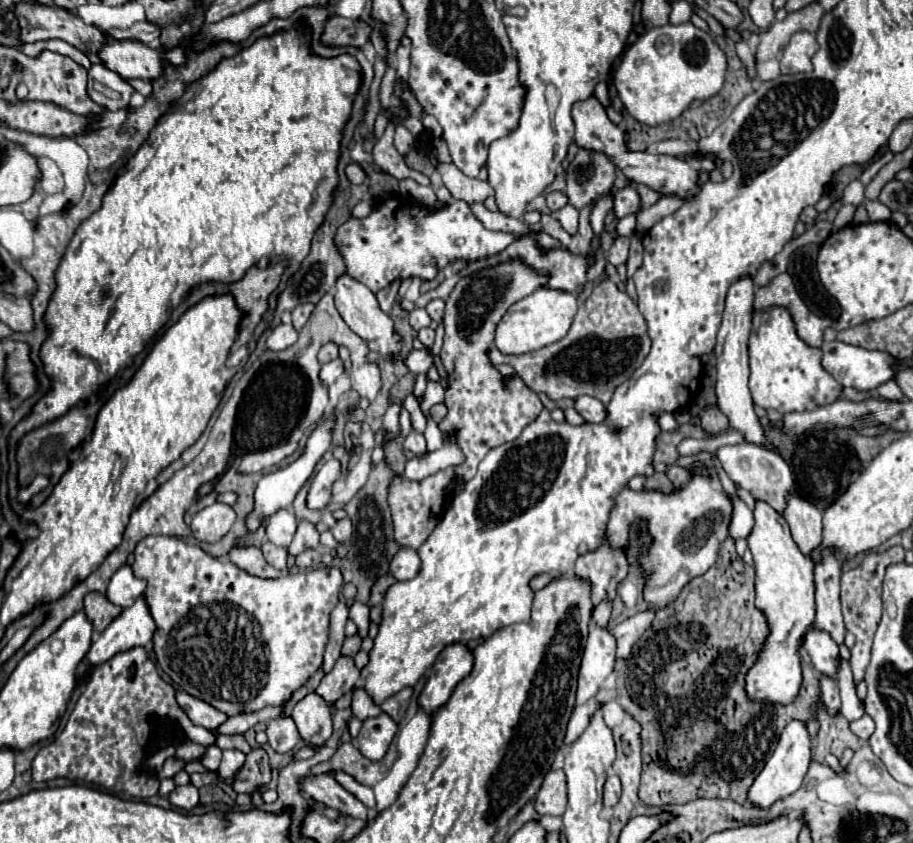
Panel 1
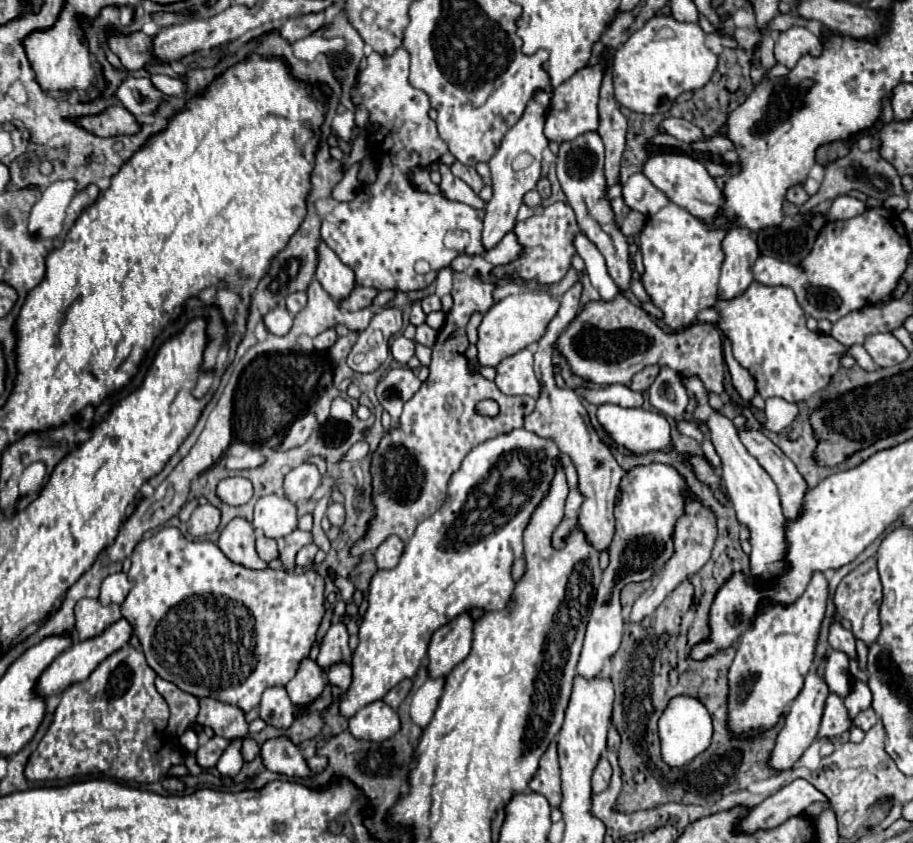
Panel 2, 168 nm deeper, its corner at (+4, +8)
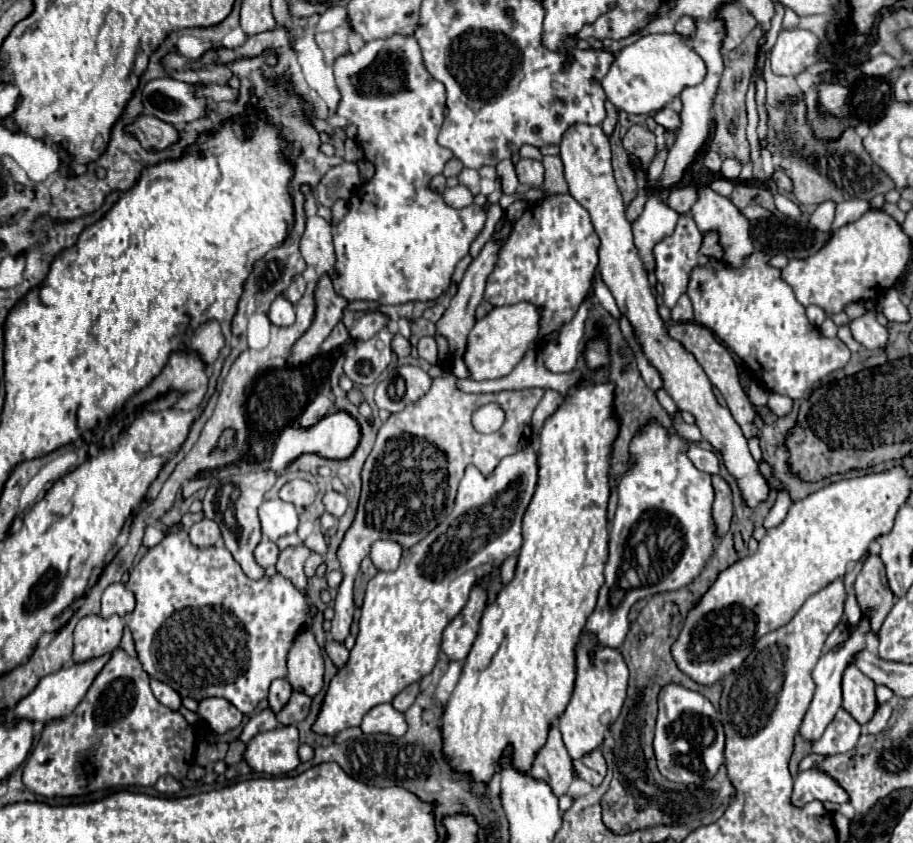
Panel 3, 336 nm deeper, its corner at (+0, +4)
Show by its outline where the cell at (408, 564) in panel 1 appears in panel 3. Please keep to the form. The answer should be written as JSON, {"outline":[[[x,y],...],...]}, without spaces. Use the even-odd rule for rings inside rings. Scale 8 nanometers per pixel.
{"outline":[[[377,540],[371,546],[371,560],[379,570],[395,570],[401,562],[403,548],[393,540]]]}

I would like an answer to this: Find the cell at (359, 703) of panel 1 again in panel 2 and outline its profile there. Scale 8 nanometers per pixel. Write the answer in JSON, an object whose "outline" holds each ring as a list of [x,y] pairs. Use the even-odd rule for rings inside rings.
{"outline":[[[345,662],[329,666],[327,668],[327,678],[329,678],[331,684],[339,686],[345,692],[349,688],[349,684],[351,684],[351,666],[345,664]]]}

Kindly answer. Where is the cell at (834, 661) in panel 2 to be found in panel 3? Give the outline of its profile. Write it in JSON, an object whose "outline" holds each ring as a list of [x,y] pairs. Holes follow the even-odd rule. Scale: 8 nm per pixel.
{"outline":[[[849,664],[843,674],[843,708],[859,722],[867,724],[875,714],[875,682],[867,678],[855,664]]]}

